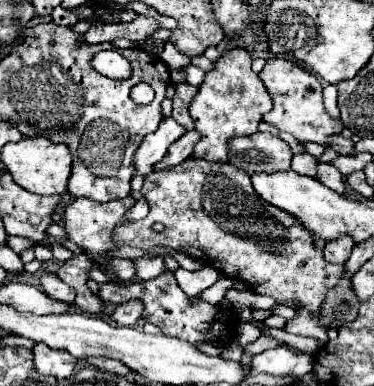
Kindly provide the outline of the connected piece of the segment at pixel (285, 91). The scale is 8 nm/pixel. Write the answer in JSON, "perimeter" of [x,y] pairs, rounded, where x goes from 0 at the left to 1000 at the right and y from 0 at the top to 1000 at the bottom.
{"perimeter":[[[759,148],[717,153],[695,189],[695,205],[733,262],[733,282],[706,298],[711,319],[743,329],[749,339],[781,345],[802,370],[840,365],[856,376],[872,376],[872,360],[882,350],[909,345],[920,334],[920,324],[909,313],[888,313],[866,282],[861,215],[845,205],[845,194],[824,189],[818,179],[802,179],[786,158]]]}

